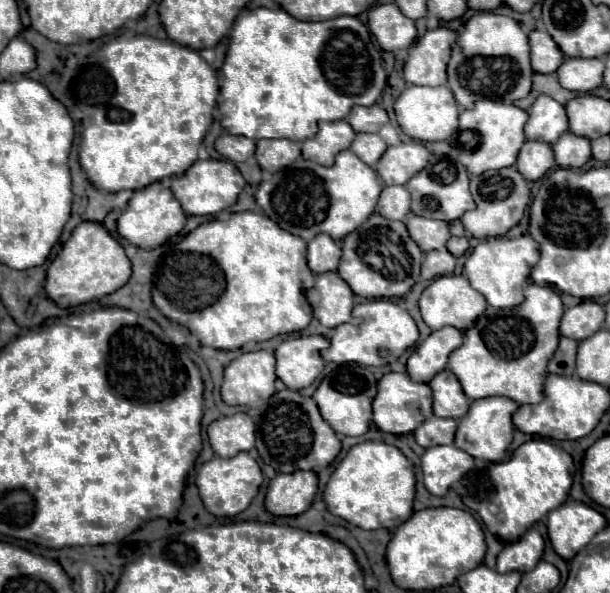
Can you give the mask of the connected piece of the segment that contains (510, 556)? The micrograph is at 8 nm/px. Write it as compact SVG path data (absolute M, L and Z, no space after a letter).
M529 528L517 542L507 544L497 556L497 572L527 572L537 566L543 556L543 538L535 528Z

